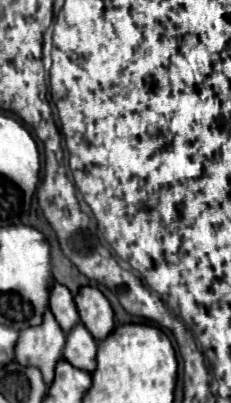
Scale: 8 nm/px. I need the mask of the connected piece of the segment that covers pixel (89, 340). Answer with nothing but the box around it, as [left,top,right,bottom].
[64,322,98,374]

